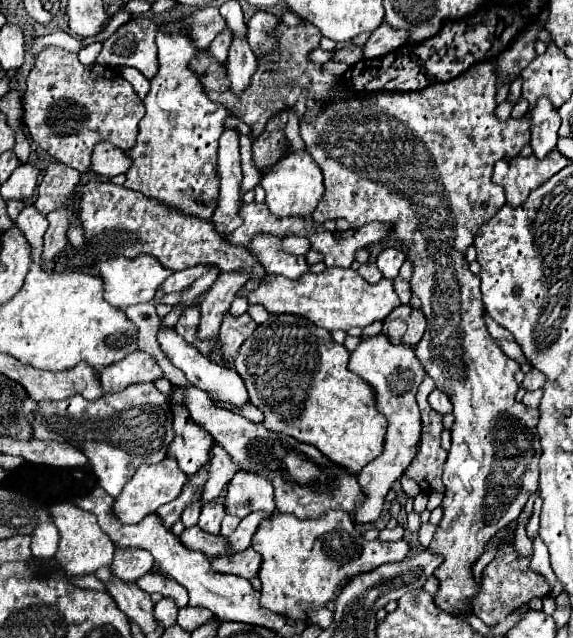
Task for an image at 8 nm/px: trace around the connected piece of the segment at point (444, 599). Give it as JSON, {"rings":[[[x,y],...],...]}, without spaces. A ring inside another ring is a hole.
{"rings":[[[281,22],[275,34],[279,38],[277,50],[259,60],[257,72],[239,100],[229,92],[225,66],[221,66],[209,54],[209,50],[201,50],[197,58],[193,58],[191,68],[199,72],[205,90],[215,102],[225,104],[231,114],[239,116],[253,128],[251,138],[263,132],[263,126],[271,116],[294,107],[297,94],[303,88],[309,88],[307,112],[301,118],[301,138],[307,146],[307,152],[325,176],[325,194],[313,212],[313,220],[323,224],[325,220],[345,218],[351,230],[357,230],[369,222],[389,222],[393,230],[389,230],[385,240],[369,246],[369,254],[375,256],[383,248],[393,246],[401,248],[407,260],[413,264],[411,292],[423,302],[423,314],[427,318],[427,328],[421,342],[415,346],[415,354],[423,362],[427,374],[435,380],[437,388],[451,398],[455,416],[451,428],[451,448],[443,466],[443,520],[433,536],[433,542],[429,544],[431,552],[443,556],[443,564],[435,570],[441,586],[433,600],[441,610],[451,614],[471,610],[471,600],[479,590],[479,586],[473,582],[471,566],[485,552],[485,544],[501,528],[519,518],[529,496],[537,492],[539,478],[539,408],[529,408],[515,400],[519,388],[515,382],[515,372],[519,370],[519,364],[507,358],[487,332],[479,276],[469,270],[469,262],[465,260],[465,252],[473,244],[477,230],[505,204],[503,188],[491,182],[493,166],[499,160],[517,158],[521,148],[529,144],[529,116],[521,116],[519,120],[509,118],[507,122],[501,122],[495,116],[497,82],[489,62],[477,62],[455,80],[431,84],[421,92],[379,92],[359,100],[355,94],[349,96],[345,88],[337,88],[337,76],[323,74],[319,64],[311,64],[307,60],[307,52],[317,48],[321,38],[321,32],[313,24],[291,28]]]}

